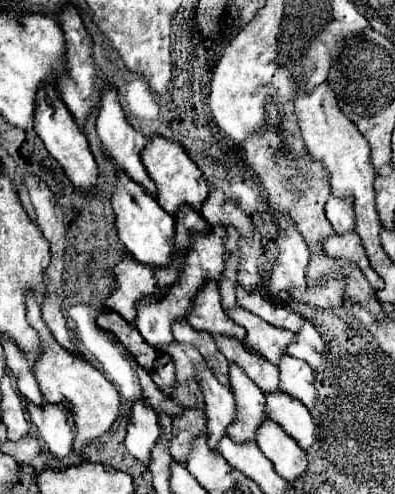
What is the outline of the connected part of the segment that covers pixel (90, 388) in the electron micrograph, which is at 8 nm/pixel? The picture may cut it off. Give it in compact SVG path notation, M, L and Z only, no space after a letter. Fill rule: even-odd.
M27 291L25 295L25 303L27 303L27 319L37 329L39 341L41 341L41 353L39 357L35 357L33 373L41 385L41 393L45 395L45 399L49 403L63 403L73 413L73 421L77 429L73 439L73 449L79 453L91 441L105 435L109 427L115 423L119 415L119 393L113 387L113 383L107 381L105 375L99 369L95 369L87 359L83 359L81 355L69 353L55 341L45 321L41 319L39 301L31 291Z

